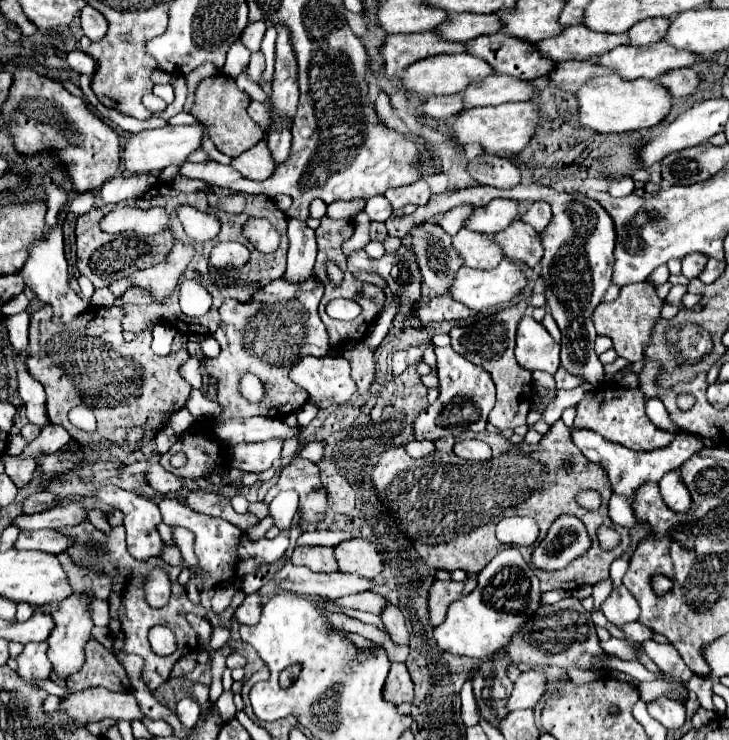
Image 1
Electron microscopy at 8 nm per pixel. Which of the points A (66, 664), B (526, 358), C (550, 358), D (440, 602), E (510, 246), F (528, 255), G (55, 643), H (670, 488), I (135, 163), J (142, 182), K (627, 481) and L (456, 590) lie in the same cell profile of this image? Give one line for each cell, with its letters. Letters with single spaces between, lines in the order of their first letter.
A G
B C
D L
E F
H
I
J
K

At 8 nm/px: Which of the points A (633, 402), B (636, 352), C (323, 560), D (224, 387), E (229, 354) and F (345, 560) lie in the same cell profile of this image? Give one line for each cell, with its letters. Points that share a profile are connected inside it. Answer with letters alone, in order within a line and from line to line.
A
B
C
D E
F

